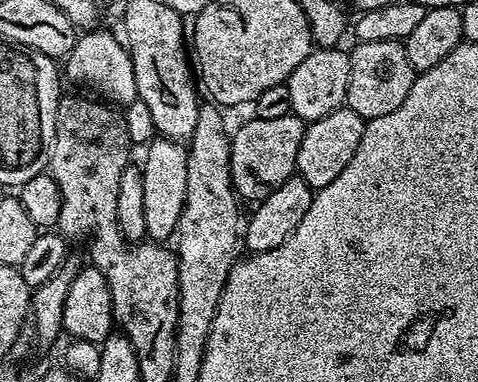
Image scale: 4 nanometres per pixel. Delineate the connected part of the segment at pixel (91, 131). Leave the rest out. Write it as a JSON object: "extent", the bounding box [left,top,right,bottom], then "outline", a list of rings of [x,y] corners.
{"extent":[47,94,180,361],"outline":[[[61,94],[56,106],[56,132],[52,138],[52,152],[48,154],[47,170],[60,190],[59,230],[68,237],[85,235],[89,239],[91,266],[97,267],[110,285],[115,326],[130,341],[136,356],[146,361],[154,337],[169,326],[168,318],[174,315],[173,304],[180,293],[178,260],[175,254],[168,253],[159,263],[156,259],[144,259],[140,251],[128,251],[117,216],[119,183],[129,166],[127,125],[123,110],[96,99]]]}

